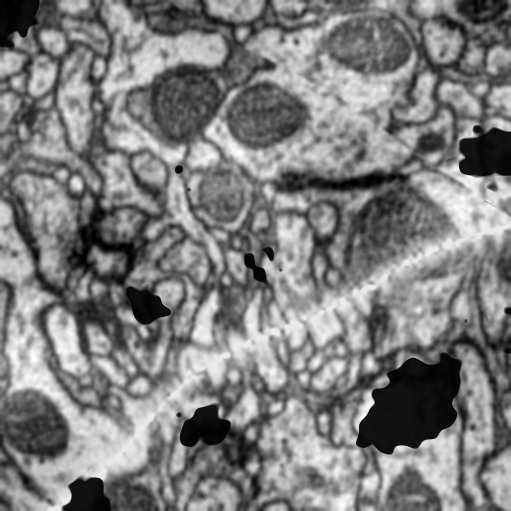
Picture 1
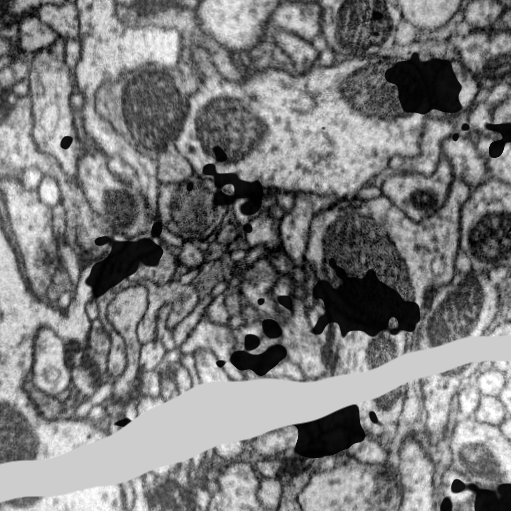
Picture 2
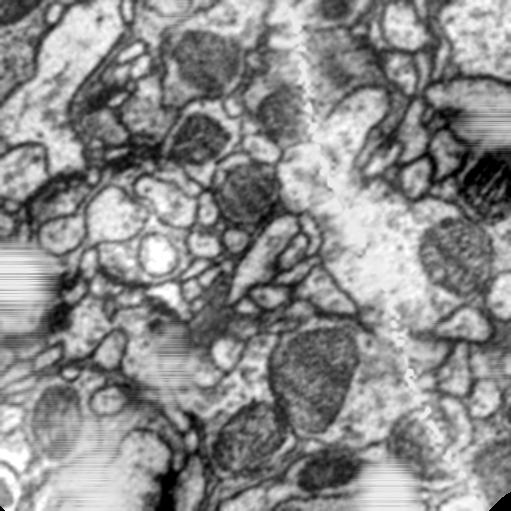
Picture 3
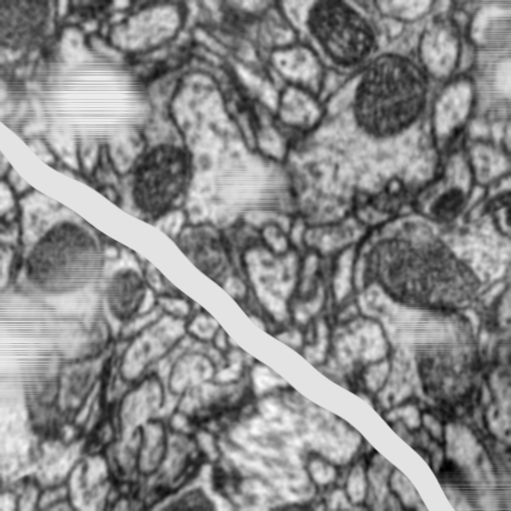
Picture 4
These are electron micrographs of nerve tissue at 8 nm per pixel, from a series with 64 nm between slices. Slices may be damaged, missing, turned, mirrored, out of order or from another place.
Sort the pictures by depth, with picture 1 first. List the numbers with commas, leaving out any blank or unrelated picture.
1, 2, 3, 4

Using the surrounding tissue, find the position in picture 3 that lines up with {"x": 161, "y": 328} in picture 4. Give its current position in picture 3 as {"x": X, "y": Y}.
{"x": 183, "y": 200}

